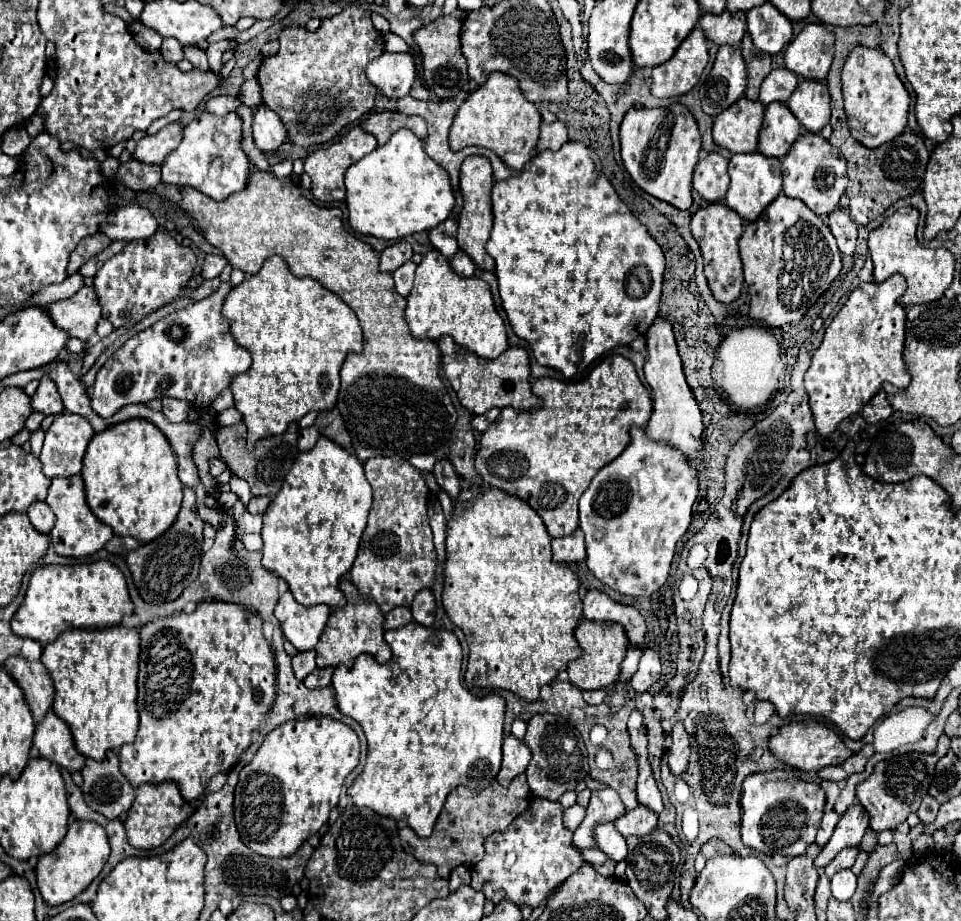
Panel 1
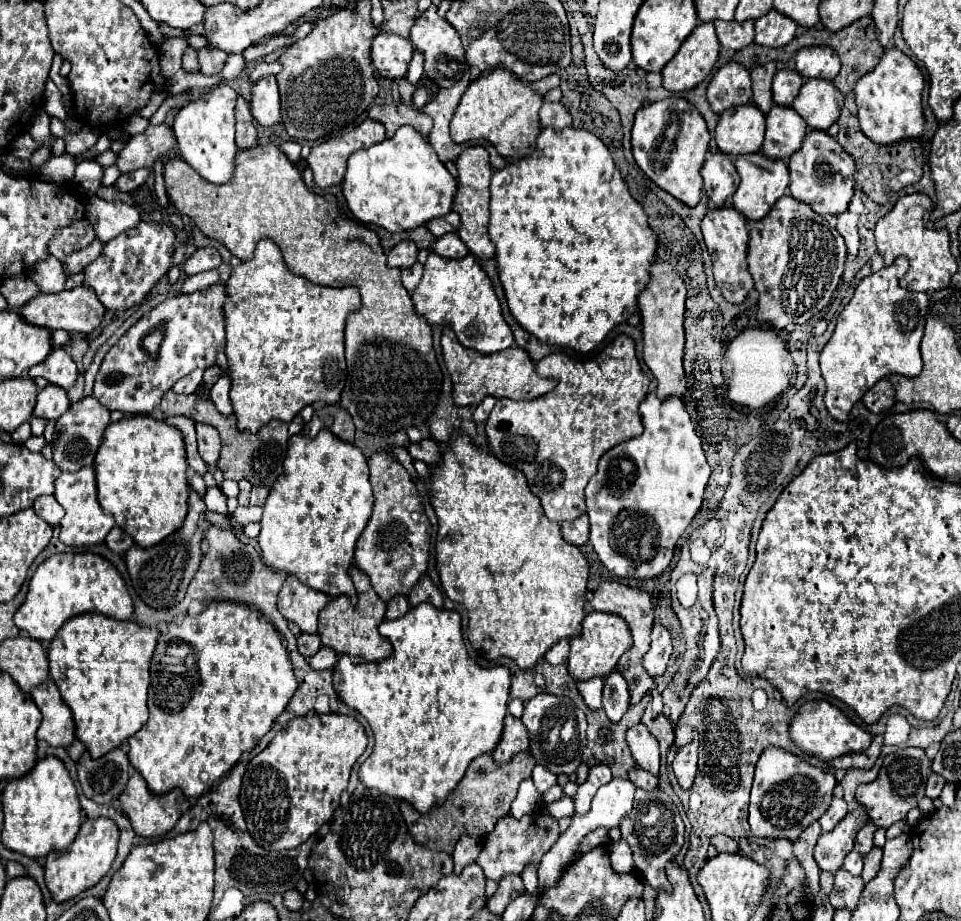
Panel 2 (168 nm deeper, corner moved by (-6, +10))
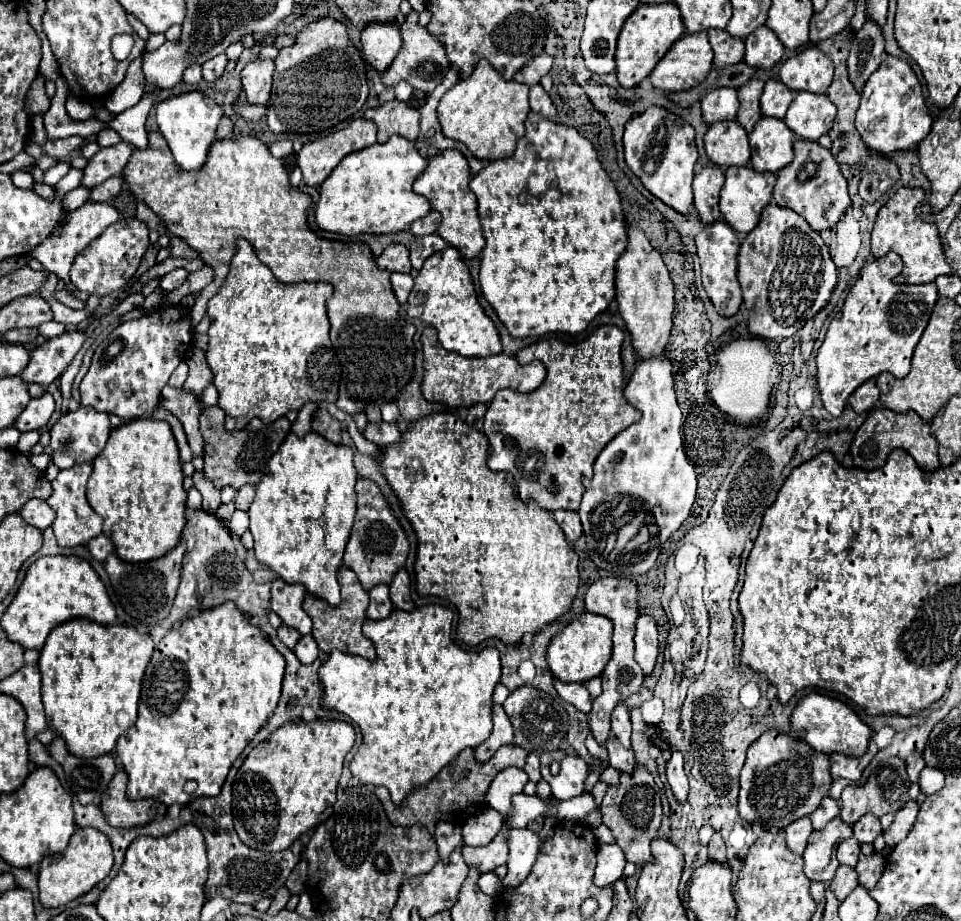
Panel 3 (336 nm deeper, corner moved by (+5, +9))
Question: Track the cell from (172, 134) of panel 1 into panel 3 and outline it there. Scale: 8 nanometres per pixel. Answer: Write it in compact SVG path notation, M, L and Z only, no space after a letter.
M120 142L110 148L102 148L98 154L94 154L88 160L82 176L82 186L94 188L112 176L118 176L124 170L126 162L130 160L132 152L134 152L134 146L126 142Z

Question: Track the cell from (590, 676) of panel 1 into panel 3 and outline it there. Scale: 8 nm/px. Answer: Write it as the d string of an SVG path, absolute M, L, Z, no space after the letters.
M584 612L580 618L570 622L562 632L558 632L550 640L546 662L550 666L550 672L562 682L588 682L602 674L610 656L612 656L612 622L604 616Z

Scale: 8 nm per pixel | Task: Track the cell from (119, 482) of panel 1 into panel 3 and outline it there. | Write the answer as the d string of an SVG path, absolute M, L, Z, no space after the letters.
M142 418L134 422L126 422L120 428L114 428L110 434L110 442L106 450L94 460L94 470L88 480L88 502L90 506L104 518L104 534L112 540L116 548L116 556L124 562L148 562L162 558L170 552L182 536L186 524L186 490L182 486L182 462L178 458L178 448L174 436L170 434L170 426L160 420Z

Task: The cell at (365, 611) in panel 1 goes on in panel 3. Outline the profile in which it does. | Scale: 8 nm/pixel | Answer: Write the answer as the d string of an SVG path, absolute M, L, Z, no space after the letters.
M340 566L338 580L340 580L340 588L342 588L342 602L340 602L340 606L330 606L326 600L322 600L322 598L318 598L314 594L306 594L306 598L304 598L304 610L314 622L312 636L318 642L318 648L322 652L326 652L326 654L330 654L332 650L340 650L340 652L346 652L346 654L362 656L366 660L374 660L376 658L374 644L372 644L372 640L368 640L362 634L362 622L366 620L368 592L360 586L356 574L350 568L346 568L346 566Z

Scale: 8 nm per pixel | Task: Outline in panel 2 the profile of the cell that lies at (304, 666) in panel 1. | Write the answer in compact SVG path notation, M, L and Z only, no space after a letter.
M301 633L297 637L297 649L303 657L311 659L313 653L317 653L321 649L321 641L319 641L319 635L309 635L309 633Z

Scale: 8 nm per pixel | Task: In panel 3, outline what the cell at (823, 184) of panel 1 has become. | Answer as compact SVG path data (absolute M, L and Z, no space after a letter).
M810 140L794 142L794 162L778 172L778 180L774 186L774 202L804 216L816 232L832 228L852 204L848 196L848 182L840 172L838 162L828 148L822 148L818 142Z

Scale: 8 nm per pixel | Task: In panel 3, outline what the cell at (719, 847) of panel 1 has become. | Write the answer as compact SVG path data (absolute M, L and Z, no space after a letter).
M716 832L708 844L708 852L710 852L710 858L720 862L720 864L726 864L726 846L724 846L724 840L722 836Z

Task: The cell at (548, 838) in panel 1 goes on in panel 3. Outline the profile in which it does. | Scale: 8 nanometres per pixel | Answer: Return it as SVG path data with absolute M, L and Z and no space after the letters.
M508 828L502 830L502 834L498 834L490 844L480 846L480 848L470 848L464 846L462 854L468 866L478 866L482 872L492 872L494 868L506 864L508 860L508 846L506 846L506 834Z

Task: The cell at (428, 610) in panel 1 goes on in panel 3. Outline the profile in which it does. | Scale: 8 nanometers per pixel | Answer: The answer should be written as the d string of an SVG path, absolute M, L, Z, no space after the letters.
M404 568L398 570L398 574L390 582L390 600L400 610L408 610L410 612L410 610L416 608L412 598L410 598L410 578L408 578L408 572Z

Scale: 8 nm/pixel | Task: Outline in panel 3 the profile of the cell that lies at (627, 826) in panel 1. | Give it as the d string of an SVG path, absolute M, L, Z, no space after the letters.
M612 734L608 738L608 742L606 742L606 750L610 754L610 766L612 768L618 768L620 772L630 772L634 768L634 762L636 762L634 752L624 748Z

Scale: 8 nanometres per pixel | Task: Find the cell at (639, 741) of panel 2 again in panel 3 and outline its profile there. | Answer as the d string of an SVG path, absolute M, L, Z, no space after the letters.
M618 702L612 710L612 734L622 742L622 746L630 748L630 710L626 702Z

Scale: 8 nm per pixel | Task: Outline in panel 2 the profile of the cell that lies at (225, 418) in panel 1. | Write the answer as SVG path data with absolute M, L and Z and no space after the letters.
M221 377L213 389L209 391L211 393L211 401L215 403L215 407L221 411L221 413L233 413L233 403L229 399L229 389L231 389L231 381L227 377Z

